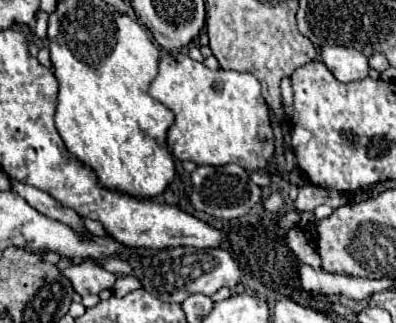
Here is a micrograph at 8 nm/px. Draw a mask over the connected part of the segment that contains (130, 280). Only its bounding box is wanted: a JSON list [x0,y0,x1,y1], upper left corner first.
[114,275,140,297]

